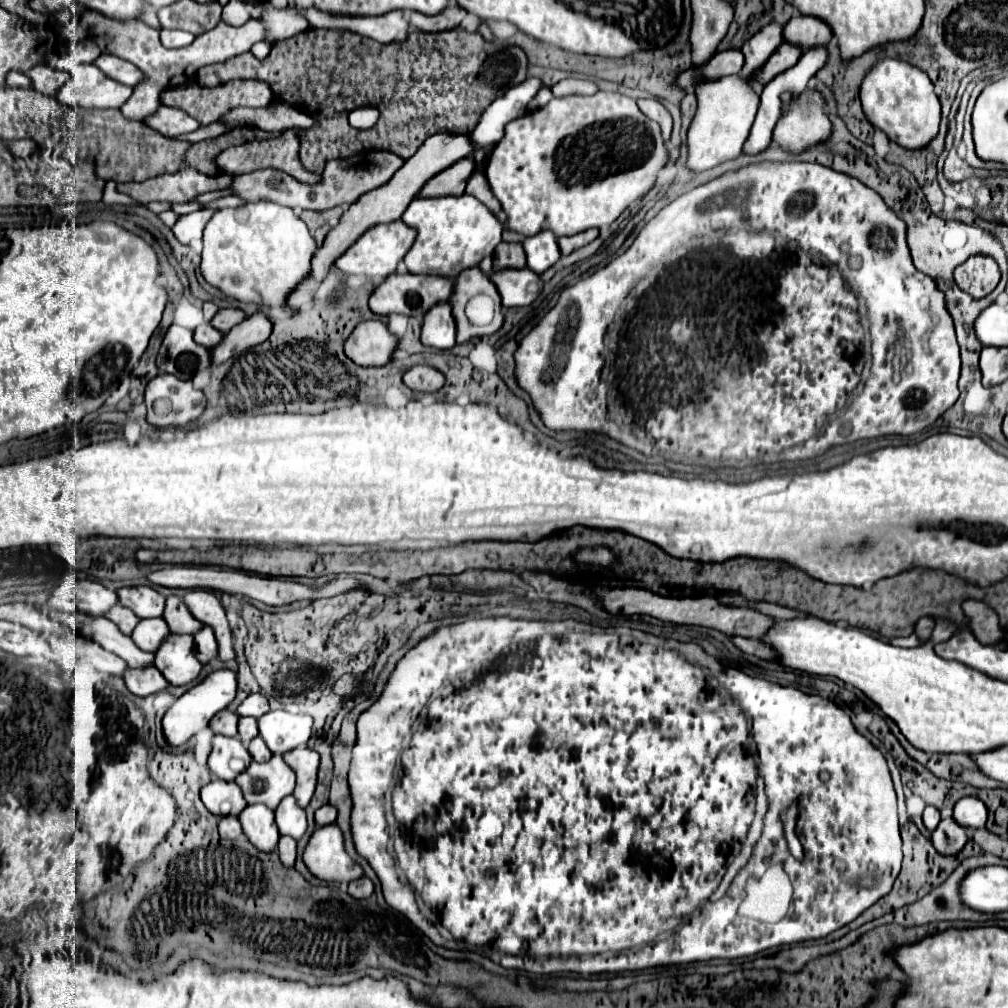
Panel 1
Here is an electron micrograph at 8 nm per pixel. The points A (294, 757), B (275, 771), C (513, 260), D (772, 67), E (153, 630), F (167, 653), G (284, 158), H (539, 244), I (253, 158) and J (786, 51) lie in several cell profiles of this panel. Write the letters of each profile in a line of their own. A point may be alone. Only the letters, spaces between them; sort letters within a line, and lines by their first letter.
A
B
C
D J
E
F
G I
H

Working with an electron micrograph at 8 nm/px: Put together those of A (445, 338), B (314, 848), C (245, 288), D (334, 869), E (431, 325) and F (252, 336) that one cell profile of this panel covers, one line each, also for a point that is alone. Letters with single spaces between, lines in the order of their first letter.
A E
B D
C
F

